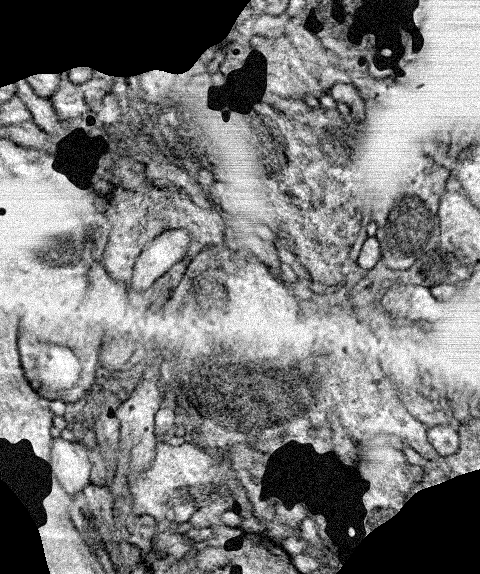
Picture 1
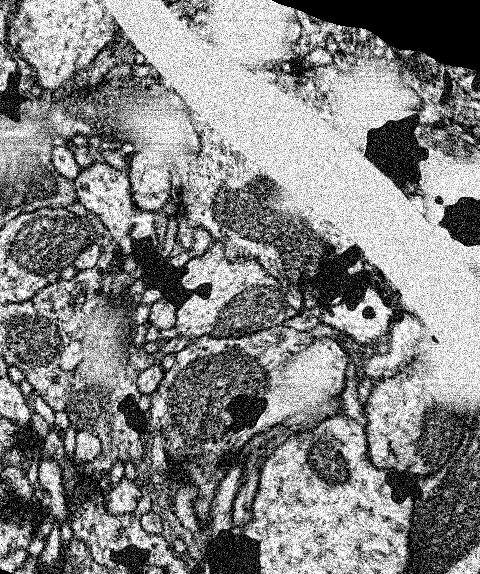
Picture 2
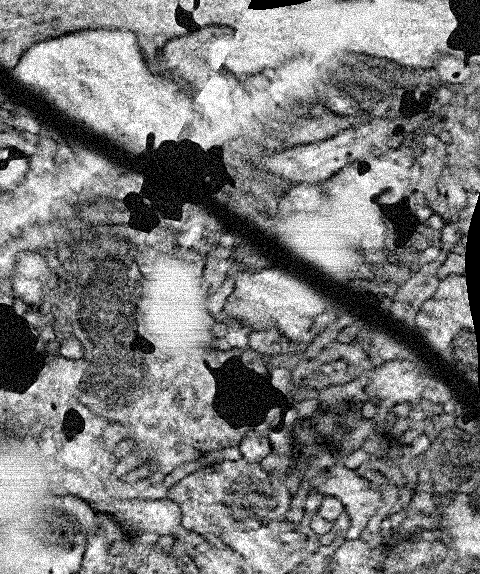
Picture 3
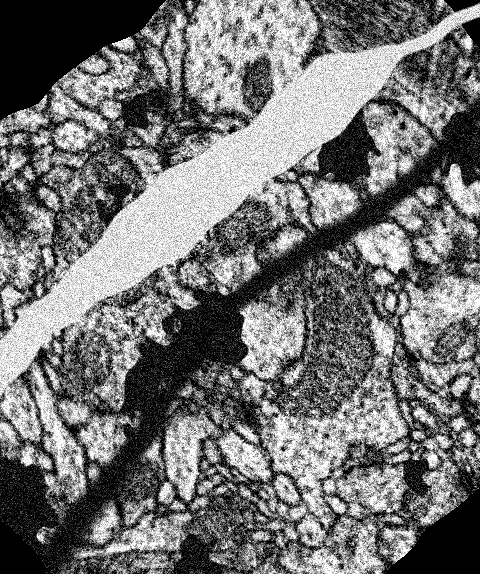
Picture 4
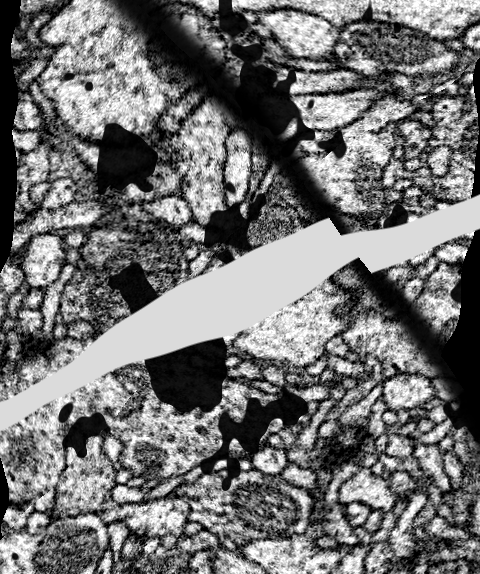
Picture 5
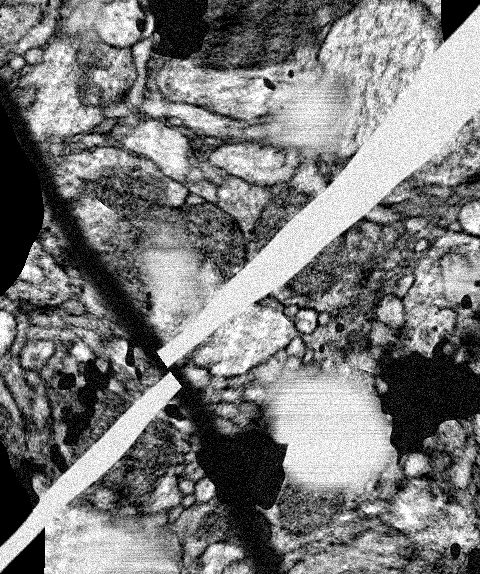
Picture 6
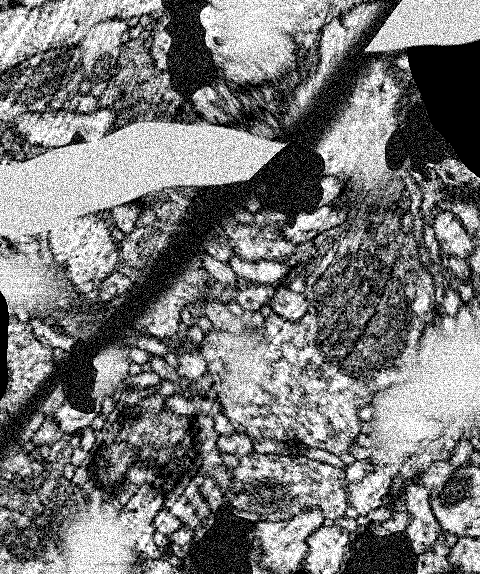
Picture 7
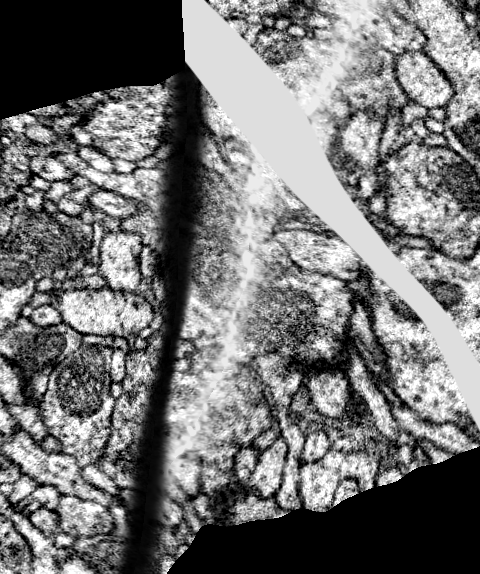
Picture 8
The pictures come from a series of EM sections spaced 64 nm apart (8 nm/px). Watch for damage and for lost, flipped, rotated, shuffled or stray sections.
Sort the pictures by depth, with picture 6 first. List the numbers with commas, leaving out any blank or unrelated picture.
6, 2, 8, 4, 1, 5, 3, 7

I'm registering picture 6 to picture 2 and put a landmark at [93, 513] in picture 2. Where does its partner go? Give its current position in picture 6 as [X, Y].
[416, 338]

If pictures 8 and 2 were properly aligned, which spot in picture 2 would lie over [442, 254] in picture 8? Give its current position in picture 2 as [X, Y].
[369, 444]

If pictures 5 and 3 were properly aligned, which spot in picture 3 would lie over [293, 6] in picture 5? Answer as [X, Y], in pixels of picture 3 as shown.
[299, 49]

